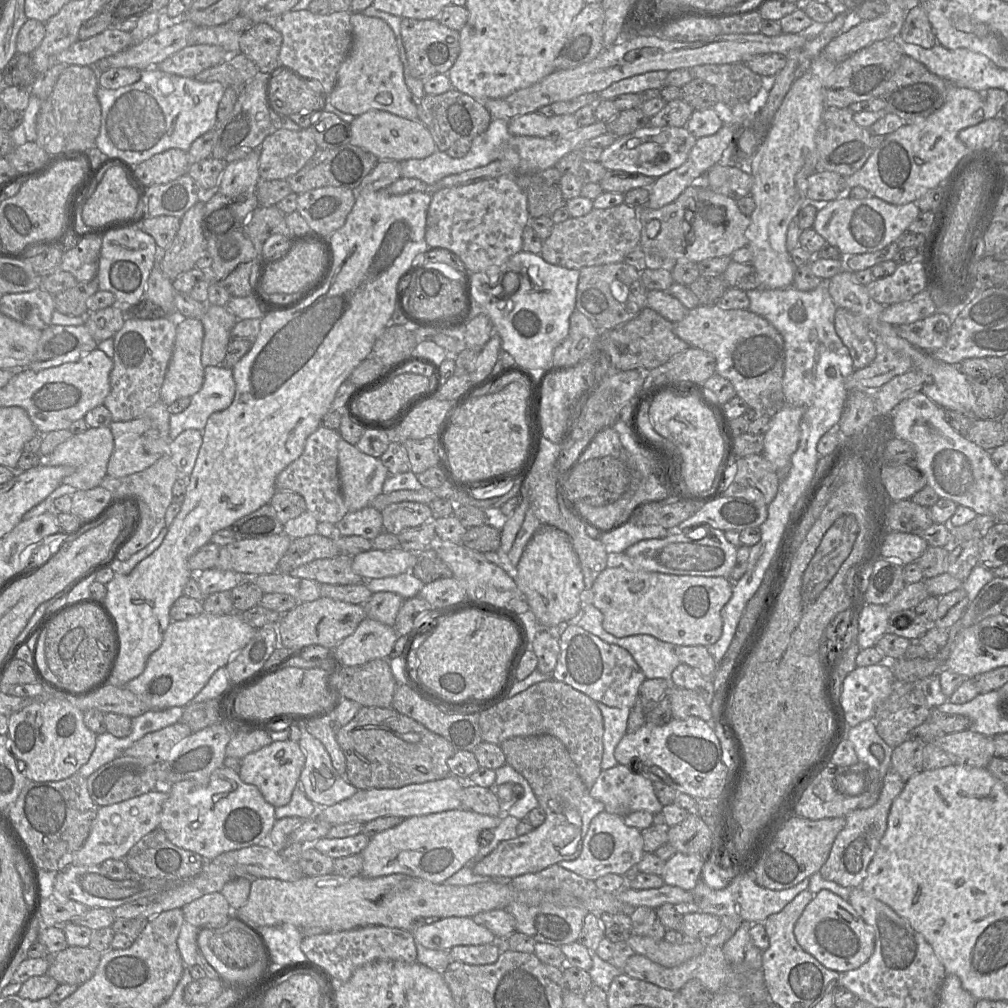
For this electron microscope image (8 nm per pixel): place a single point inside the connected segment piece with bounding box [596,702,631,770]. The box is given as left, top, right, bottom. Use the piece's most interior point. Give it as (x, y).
(614, 719)

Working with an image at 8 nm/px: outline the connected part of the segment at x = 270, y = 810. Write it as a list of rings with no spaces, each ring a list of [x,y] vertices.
[[[222,766],[214,770],[206,786],[190,780],[172,784],[161,810],[159,827],[167,839],[184,850],[198,853],[205,861],[212,861],[222,853],[252,845],[267,845],[266,838],[275,823],[275,807],[269,804],[254,785],[243,782],[238,773]]]

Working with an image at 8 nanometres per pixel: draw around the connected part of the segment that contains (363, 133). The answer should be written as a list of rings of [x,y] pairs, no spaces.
[[[380,110],[363,113],[350,123],[351,141],[353,144],[376,156],[379,160],[423,159],[432,155],[437,146],[423,123],[411,121],[395,114]]]

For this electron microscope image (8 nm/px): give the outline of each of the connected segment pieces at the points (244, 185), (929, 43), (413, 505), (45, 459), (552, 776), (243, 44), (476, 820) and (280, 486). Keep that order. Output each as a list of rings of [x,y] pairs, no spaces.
[[[252,149],[245,159],[226,163],[217,190],[225,196],[236,196],[254,191],[260,175],[258,172],[259,149]]]
[[[922,5],[912,8],[903,23],[899,41],[923,47],[932,48],[938,44],[927,13]]]
[[[415,501],[393,503],[381,510],[383,531],[398,535],[407,528],[413,528],[432,520],[429,504]]]
[[[109,427],[88,428],[85,432],[73,435],[59,444],[52,453],[42,456],[39,465],[66,465],[75,468],[75,472],[63,479],[63,484],[73,486],[77,490],[89,490],[99,486],[106,476],[107,464],[114,449],[114,438]]]
[[[551,735],[516,736],[503,741],[500,747],[505,755],[506,763],[529,783],[539,807],[545,812],[545,820],[540,826],[533,828],[527,834],[500,842],[490,854],[473,866],[473,872],[482,876],[515,878],[526,873],[539,872],[560,861],[575,860],[581,853],[584,837],[591,820],[604,811],[604,804],[590,796],[568,750],[558,738]]]
[[[258,23],[241,33],[239,53],[247,56],[267,79],[275,69],[286,67],[279,60],[281,44],[282,35],[272,23]]]
[[[455,809],[405,818],[399,825],[370,838],[360,853],[363,857],[361,875],[376,878],[402,873],[436,884],[443,883],[478,854],[481,831],[496,828],[501,817]]]
[[[320,426],[305,443],[302,454],[276,478],[276,491],[293,491],[300,494],[307,510],[318,522],[337,524],[348,512],[342,497],[338,476],[338,430]]]

